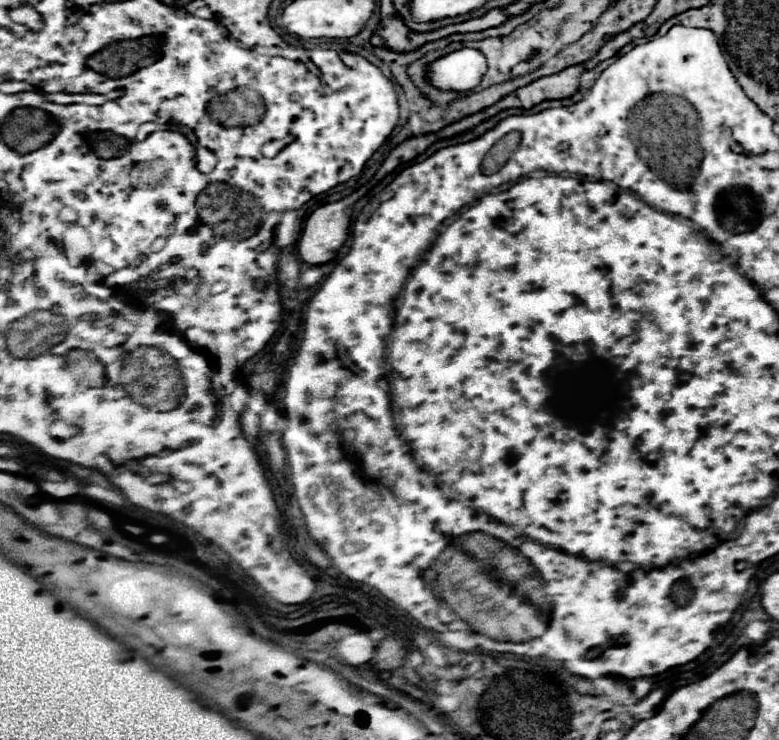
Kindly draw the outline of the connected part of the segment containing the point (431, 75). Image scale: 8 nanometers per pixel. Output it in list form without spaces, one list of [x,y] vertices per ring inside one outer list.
[[[464,47],[428,63],[426,73],[428,83],[436,89],[468,93],[482,81],[486,69],[488,65],[482,51]]]

